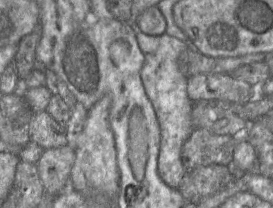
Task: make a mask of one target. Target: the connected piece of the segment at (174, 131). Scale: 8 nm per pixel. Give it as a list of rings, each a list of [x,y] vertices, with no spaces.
[[[136,28],[135,36],[144,55],[144,63],[141,69],[142,84],[153,106],[160,127],[158,174],[166,185],[178,189],[187,171],[181,160],[181,150],[194,129],[191,121],[193,101],[187,94],[187,77],[182,74],[179,67],[179,57],[188,46],[185,42],[166,33],[159,36],[150,36]]]

